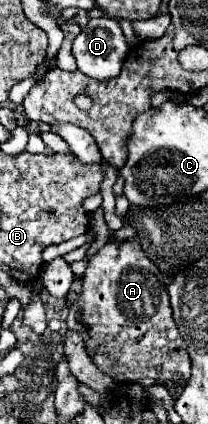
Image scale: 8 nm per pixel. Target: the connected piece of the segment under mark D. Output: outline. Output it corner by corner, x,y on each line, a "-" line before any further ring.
99,17
99,19
89,19
89,23
81,29
81,33
73,41
73,55
77,59
79,71
93,79
111,79
117,77
121,71
121,65
129,53
129,45
125,41
125,35
119,27
119,23
111,17

